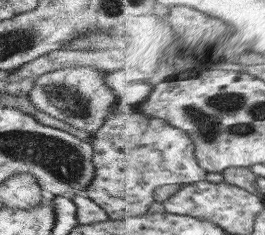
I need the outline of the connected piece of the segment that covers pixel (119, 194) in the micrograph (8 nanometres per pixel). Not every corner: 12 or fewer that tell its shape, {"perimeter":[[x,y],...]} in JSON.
{"perimeter":[[117,101],[92,134],[88,198],[146,216],[202,183],[190,132]]}

